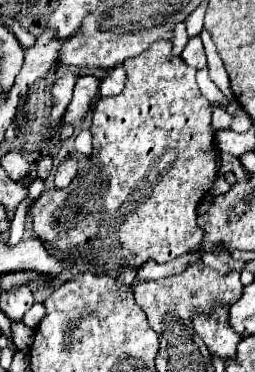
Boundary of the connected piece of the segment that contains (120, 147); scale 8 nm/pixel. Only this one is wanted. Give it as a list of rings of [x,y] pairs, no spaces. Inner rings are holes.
[[[167,40],[153,42],[147,50],[143,50],[143,54],[127,58],[127,62],[123,62],[123,68],[127,74],[127,84],[125,84],[123,92],[117,96],[111,96],[111,98],[99,98],[99,102],[93,108],[93,120],[91,120],[93,152],[91,152],[89,160],[83,164],[83,170],[73,178],[73,182],[67,188],[45,190],[37,200],[31,202],[31,206],[27,210],[29,218],[33,222],[33,232],[39,236],[39,240],[47,248],[57,250],[61,254],[75,254],[77,262],[85,262],[85,264],[93,266],[93,270],[97,274],[107,274],[109,278],[117,278],[127,266],[139,268],[147,260],[155,260],[159,264],[165,264],[165,262],[169,262],[181,254],[195,250],[203,238],[203,230],[197,226],[197,206],[201,204],[205,192],[217,180],[217,172],[219,172],[219,150],[213,142],[213,128],[211,128],[211,104],[199,92],[199,86],[195,80],[197,68],[189,66],[181,56],[173,56],[171,42],[167,42]]]

